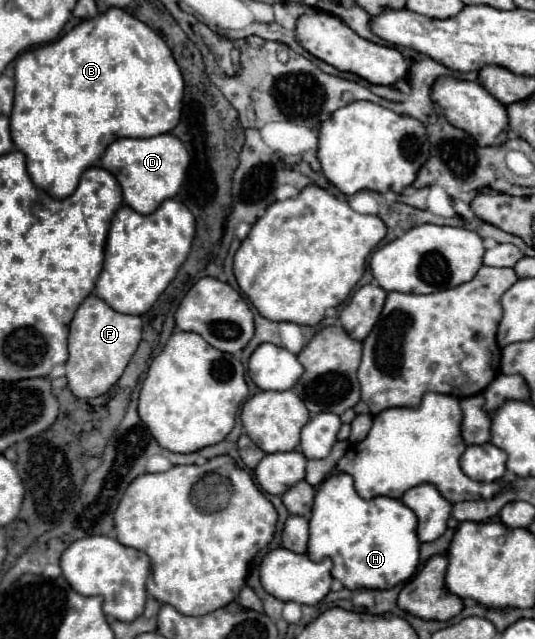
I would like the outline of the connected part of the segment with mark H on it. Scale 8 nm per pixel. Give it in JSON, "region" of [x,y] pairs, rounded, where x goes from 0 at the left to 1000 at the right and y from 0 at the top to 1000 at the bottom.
{"region":[[[621,740],[591,765],[587,793],[579,806],[576,872],[583,878],[617,872],[624,878],[621,903],[639,909],[647,922],[733,922],[744,912],[763,909],[781,890],[785,844],[778,837],[778,825],[781,825],[778,803],[766,793],[759,793],[751,784],[729,778],[699,778],[684,784],[665,772],[654,743]]]}

